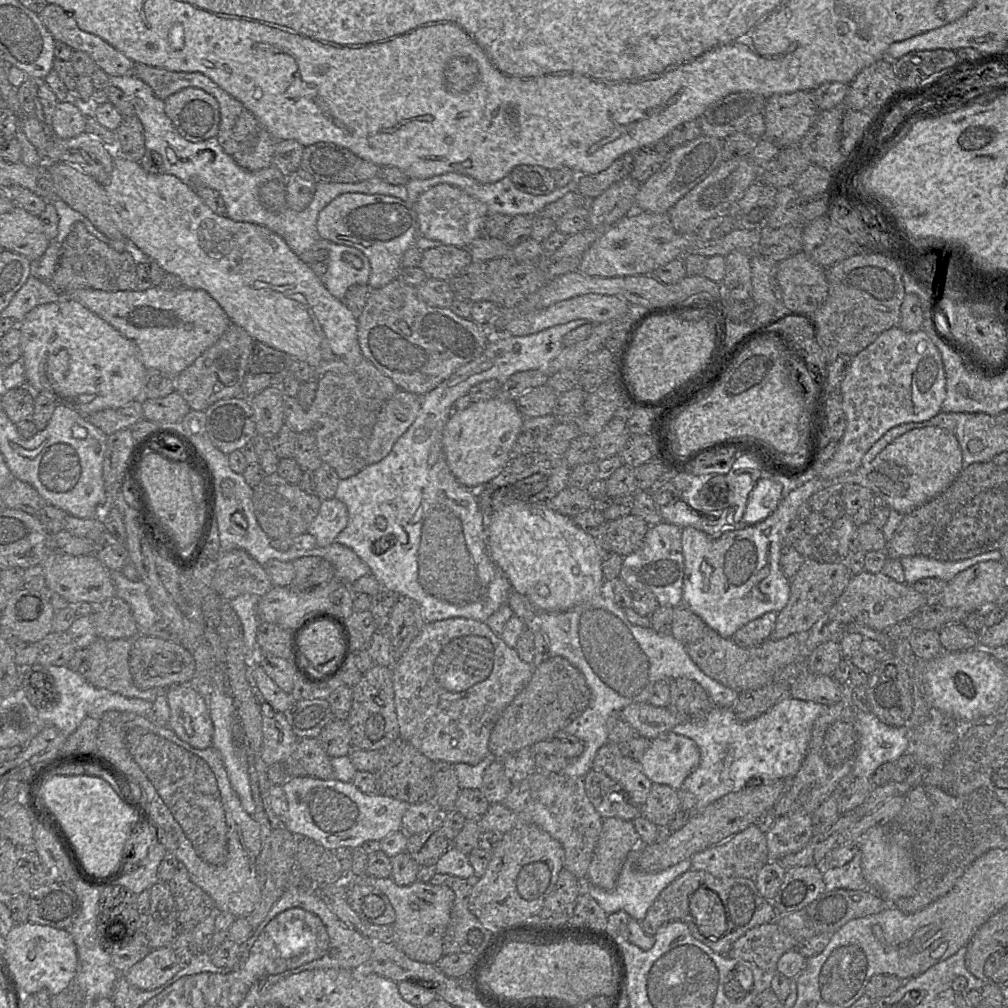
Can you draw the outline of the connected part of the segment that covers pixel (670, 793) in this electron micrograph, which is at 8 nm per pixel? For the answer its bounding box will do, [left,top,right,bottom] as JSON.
[640,783,681,829]

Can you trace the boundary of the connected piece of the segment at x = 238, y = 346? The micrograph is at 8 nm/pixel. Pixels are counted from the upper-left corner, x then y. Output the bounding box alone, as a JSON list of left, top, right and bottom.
[174,323,254,411]

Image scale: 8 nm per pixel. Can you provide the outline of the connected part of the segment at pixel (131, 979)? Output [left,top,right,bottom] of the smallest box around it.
[120,946,182,991]

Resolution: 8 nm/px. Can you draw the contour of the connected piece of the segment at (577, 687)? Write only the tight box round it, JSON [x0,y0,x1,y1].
[489,657,591,759]

